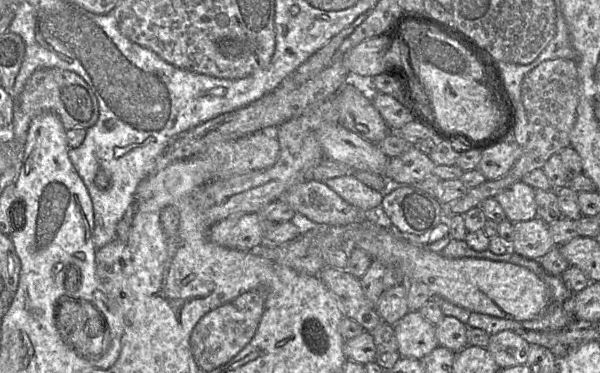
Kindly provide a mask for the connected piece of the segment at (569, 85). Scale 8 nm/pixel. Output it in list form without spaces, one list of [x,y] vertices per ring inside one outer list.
[[[558,58],[542,62],[525,75],[521,85],[521,97],[529,121],[529,138],[526,145],[522,147],[521,156],[507,174],[469,189],[456,201],[442,204],[443,219],[456,214],[464,215],[470,209],[479,206],[485,199],[495,198],[503,189],[521,181],[527,173],[543,168],[553,154],[570,146],[570,133],[576,122],[580,99],[576,61]]]

